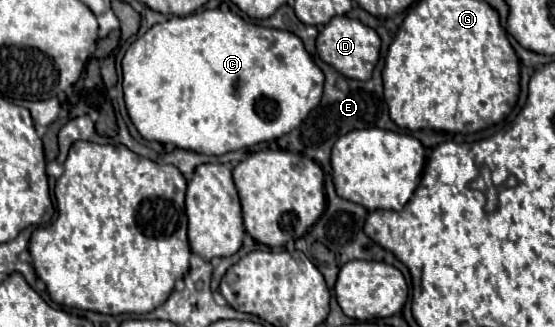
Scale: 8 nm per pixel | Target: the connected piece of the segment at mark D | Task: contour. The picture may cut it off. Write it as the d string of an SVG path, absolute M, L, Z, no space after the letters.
M333 17L319 33L317 37L317 53L319 57L335 67L341 75L349 79L361 79L367 81L371 79L371 73L379 61L379 49L381 49L381 39L375 29L359 23L357 19L349 17Z

